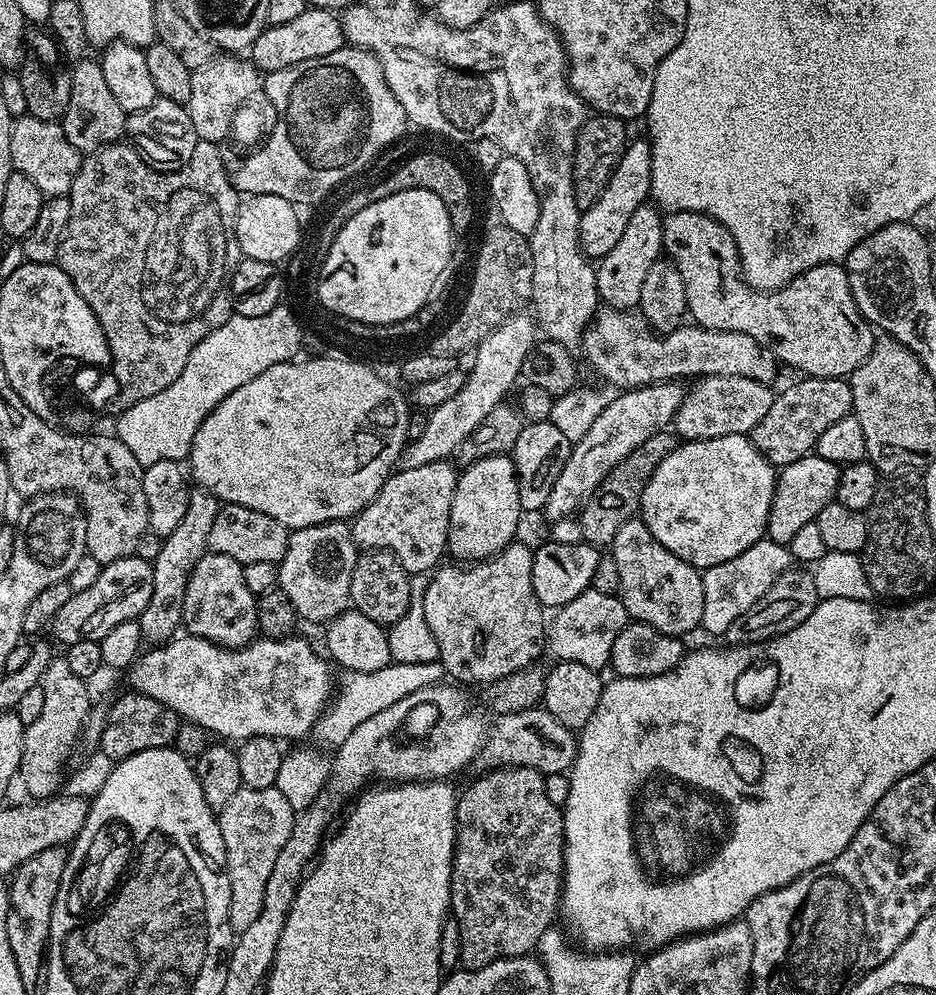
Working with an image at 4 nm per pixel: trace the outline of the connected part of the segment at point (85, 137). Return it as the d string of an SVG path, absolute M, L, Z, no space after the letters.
M85 58L75 61L71 67L70 102L66 106L66 114L62 121L66 138L70 138L70 146L77 148L81 154L87 154L96 152L107 144L117 143L125 135L128 113L124 112L122 106L118 106L118 101L114 99L114 93L102 74L99 59Z

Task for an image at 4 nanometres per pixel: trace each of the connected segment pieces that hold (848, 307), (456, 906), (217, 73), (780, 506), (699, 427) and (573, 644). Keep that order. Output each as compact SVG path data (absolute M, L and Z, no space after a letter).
M668 212L662 222L662 242L667 259L672 261L686 286L688 316L696 319L693 321L699 327L747 334L754 338L754 342L758 342L758 346L768 350L781 365L789 364L805 377L847 378L858 366L862 366L870 354L874 343L874 328L856 308L843 263L819 264L798 274L798 278L790 281L785 288L776 288L773 292L757 292L744 280L738 246L734 246L730 230L726 230L726 226L714 218L701 212Z
M494 768L475 777L477 780L456 801L456 849L452 859L452 907L458 930L462 934L460 962L465 969L490 966L490 962L506 956L526 956L535 949L538 938L553 927L555 916L560 912L560 893L564 886L564 813L550 798L546 798L545 775L533 768Z
M220 54L206 66L195 69L190 78L190 98L187 102L190 122L194 122L197 140L220 144L234 132L231 123L241 115L240 100L254 97L261 91L262 73L251 59L236 54Z
M809 454L790 462L779 469L776 477L776 489L768 515L767 539L787 546L802 526L813 523L818 514L836 499L836 487L840 477L841 465L826 462L826 458Z
M726 374L701 376L693 379L691 384L678 406L674 421L675 435L684 442L722 438L730 434L751 434L754 426L758 426L770 410L774 395L769 385L754 382L754 378L730 378Z
M587 588L574 602L566 602L555 609L553 618L546 628L546 648L556 655L557 661L569 660L582 666L590 666L597 670L603 669L611 661L614 650L614 638L622 634L622 630L630 617L620 601L619 595L598 594L598 590Z

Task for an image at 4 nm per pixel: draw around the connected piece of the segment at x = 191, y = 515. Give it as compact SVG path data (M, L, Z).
M199 486L193 487L188 494L188 505L182 522L178 522L174 534L163 537L162 550L158 550L158 558L152 561L154 594L150 594L150 602L146 602L146 610L142 610L138 618L142 634L149 645L166 644L181 631L187 583L190 582L195 564L209 551L210 530L214 530L214 522L221 507L221 501L214 494Z

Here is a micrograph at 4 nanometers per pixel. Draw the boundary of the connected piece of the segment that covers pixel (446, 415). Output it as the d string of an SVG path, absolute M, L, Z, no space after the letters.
M518 314L505 320L502 326L495 328L474 349L474 355L471 357L471 359L473 358L472 369L467 369L462 390L458 390L458 394L454 394L454 398L446 398L446 402L442 402L442 406L438 406L428 412L426 431L422 433L422 438L408 440L405 443L404 450L401 452L398 461L400 468L415 470L418 466L426 466L429 462L438 462L439 460L448 460L455 457L459 453L462 442L466 442L466 438L470 438L470 434L474 434L474 430L478 430L478 426L482 426L482 418L486 418L486 414L490 414L490 410L494 410L494 406L505 403L507 396L504 395L512 387L514 387L513 389L517 387L516 379L518 381L521 379L522 362L526 362L526 354L530 354L530 350L538 342L538 328L534 323L533 317L531 315L520 315Z

